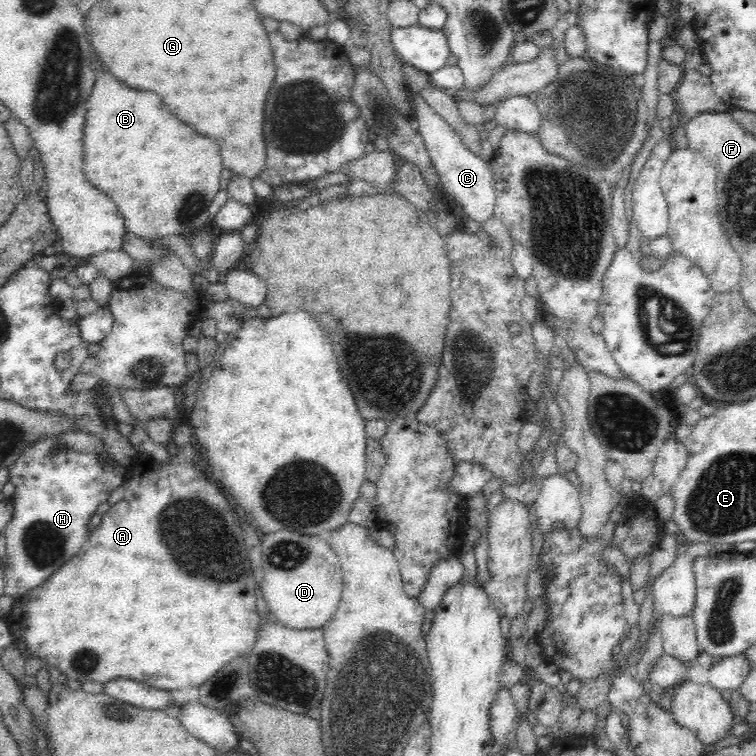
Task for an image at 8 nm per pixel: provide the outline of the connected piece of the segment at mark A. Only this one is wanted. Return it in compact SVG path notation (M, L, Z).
M190 444L186 446L182 446L182 448L173 450L169 453L169 457L166 462L158 462L151 455L146 454L138 454L137 457L134 457L127 465L122 466L125 470L125 481L123 482L124 486L124 496L122 500L116 502L113 506L110 507L108 512L105 512L101 516L101 523L93 530L89 531L90 534L87 536L87 541L84 542L82 548L79 550L78 554L74 555L74 558L70 558L68 562L65 562L62 566L60 566L60 570L56 570L56 574L52 574L46 582L42 582L42 586L37 586L34 590L30 590L28 594L24 594L24 596L20 596L17 599L14 599L14 602L11 604L11 610L8 616L5 618L8 626L10 627L10 632L12 636L16 640L24 640L27 644L28 654L31 656L35 656L38 658L42 658L42 660L46 660L47 665L54 666L64 676L69 679L74 679L77 681L92 681L92 682L103 682L111 681L114 678L124 677L131 678L152 688L156 688L158 690L182 690L183 688L197 688L201 684L204 684L209 678L212 678L216 672L220 672L226 664L230 664L234 658L240 658L240 656L248 656L250 652L252 652L252 648L256 646L256 642L258 642L258 634L260 634L260 626L262 626L262 622L264 621L260 614L258 613L258 608L256 607L256 584L254 580L254 575L252 573L252 562L250 562L250 558L248 558L248 548L246 548L246 534L244 534L244 528L242 528L242 524L240 524L240 520L238 520L238 514L234 512L234 506L226 500L226 496L220 492L220 488L214 484L214 480L206 479L204 474L198 469L196 463L194 463L194 459L196 456L196 448L192 448Z

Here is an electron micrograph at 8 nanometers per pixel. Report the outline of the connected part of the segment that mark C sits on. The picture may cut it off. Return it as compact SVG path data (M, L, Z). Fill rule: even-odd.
M411 90L410 93L412 93L412 101L414 101L414 111L416 111L415 125L424 139L434 169L440 175L443 190L452 195L462 205L462 209L469 214L469 218L478 222L482 229L485 222L495 217L494 206L496 206L496 189L488 162L472 154L462 144L460 137L452 132L449 124L446 124L442 117L430 108L422 96Z

